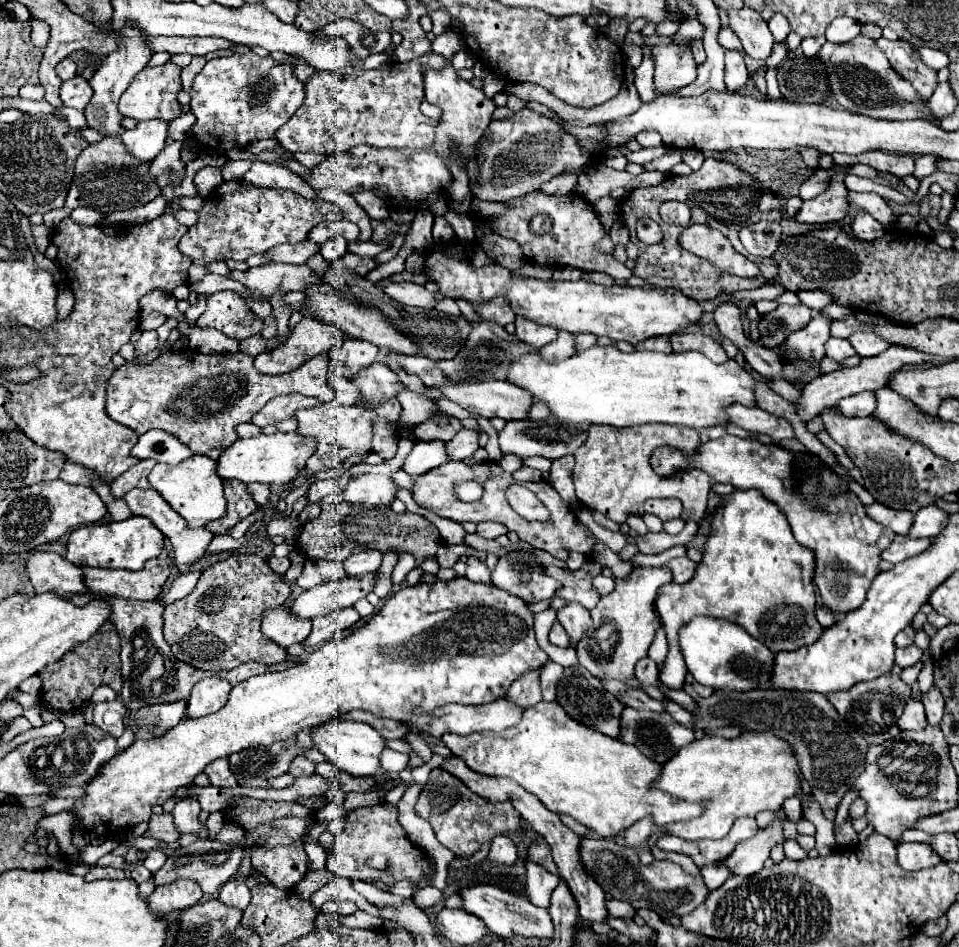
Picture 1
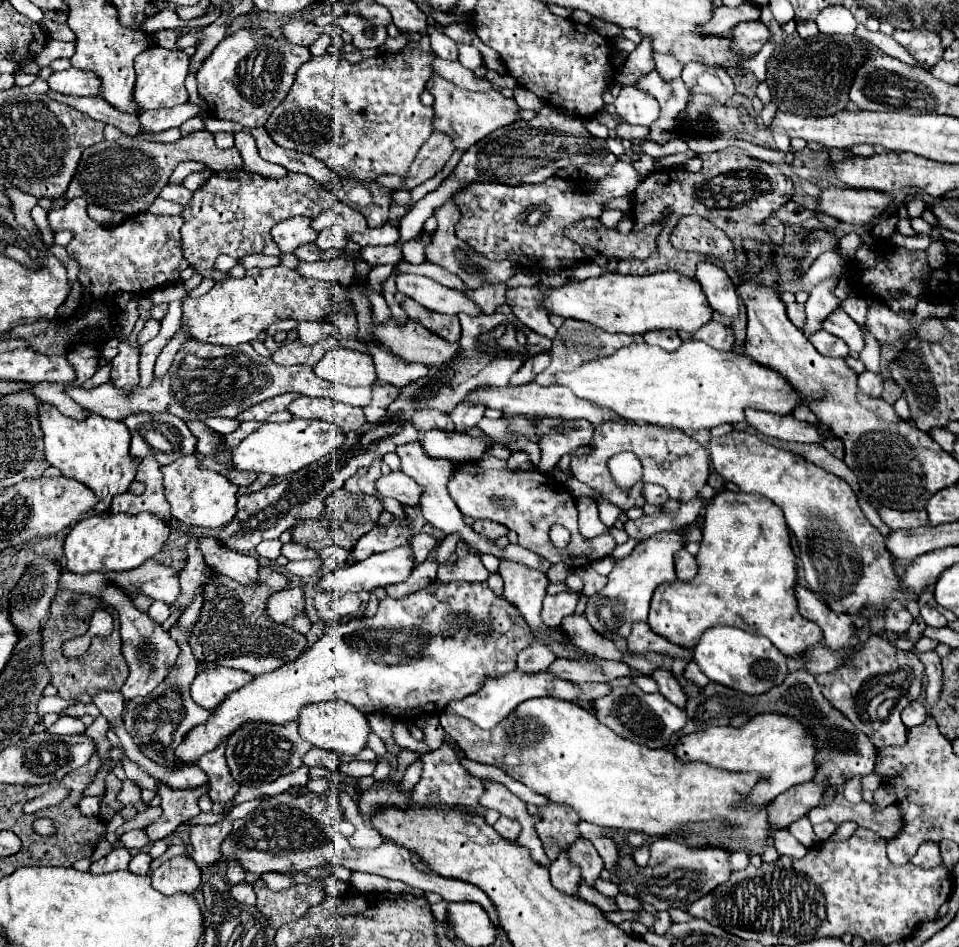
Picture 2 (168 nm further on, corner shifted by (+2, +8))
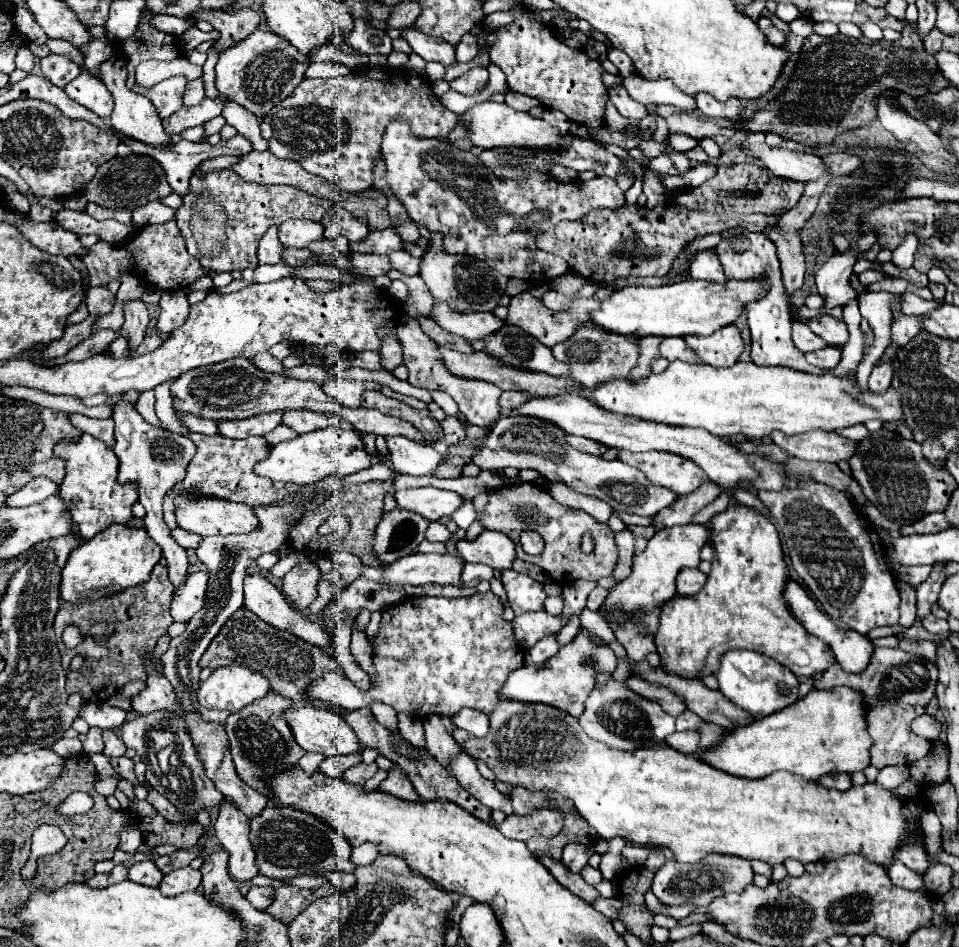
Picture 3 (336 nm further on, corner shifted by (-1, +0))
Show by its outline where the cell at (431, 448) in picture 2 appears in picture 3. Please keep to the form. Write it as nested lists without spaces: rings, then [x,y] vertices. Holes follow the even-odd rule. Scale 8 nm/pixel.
[[[500,416],[494,422],[484,448],[480,448],[476,456],[472,456],[472,462],[476,462],[482,470],[502,470],[508,466],[516,470],[538,470],[550,482],[562,482],[580,494],[596,496],[608,502],[616,512],[654,516],[678,498],[672,490],[652,484],[638,468],[632,468],[620,460],[608,462],[600,456],[592,456],[572,448],[566,442],[564,430],[560,430],[552,422],[532,416]]]

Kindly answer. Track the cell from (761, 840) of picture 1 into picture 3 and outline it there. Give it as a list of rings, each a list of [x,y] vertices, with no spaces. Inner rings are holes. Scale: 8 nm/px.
[[[828,774],[828,776],[822,776],[818,782],[822,786],[830,786],[830,788],[838,788],[838,790],[852,788],[852,780],[848,774]]]

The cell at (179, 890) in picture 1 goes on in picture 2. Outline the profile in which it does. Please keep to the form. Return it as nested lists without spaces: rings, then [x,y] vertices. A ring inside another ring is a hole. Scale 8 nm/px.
[[[175,856],[167,862],[163,862],[153,874],[153,888],[161,894],[193,894],[201,884],[201,870],[197,864],[193,864],[191,858]]]

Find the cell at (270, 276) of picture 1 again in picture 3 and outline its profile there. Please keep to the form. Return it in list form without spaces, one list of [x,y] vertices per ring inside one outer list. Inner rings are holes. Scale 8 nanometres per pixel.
[[[352,252],[350,254],[350,264],[354,266],[354,270],[362,276],[382,276],[388,274],[392,270],[390,258],[388,256],[378,256],[378,254],[358,254]]]

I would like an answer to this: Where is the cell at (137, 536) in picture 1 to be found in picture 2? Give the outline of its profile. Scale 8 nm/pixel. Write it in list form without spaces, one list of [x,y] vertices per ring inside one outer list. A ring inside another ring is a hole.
[[[151,512],[139,514],[103,514],[79,520],[65,538],[67,568],[75,574],[87,572],[121,572],[141,566],[145,560],[159,554],[171,528]]]

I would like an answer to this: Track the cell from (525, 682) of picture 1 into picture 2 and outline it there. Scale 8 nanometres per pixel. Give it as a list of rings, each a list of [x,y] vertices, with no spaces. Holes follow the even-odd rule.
[[[533,642],[529,648],[525,648],[519,658],[517,658],[517,670],[525,672],[525,674],[537,674],[537,672],[545,672],[545,668],[549,668],[549,664],[555,660],[553,652],[549,652],[549,648],[545,648],[545,644],[541,642]]]

